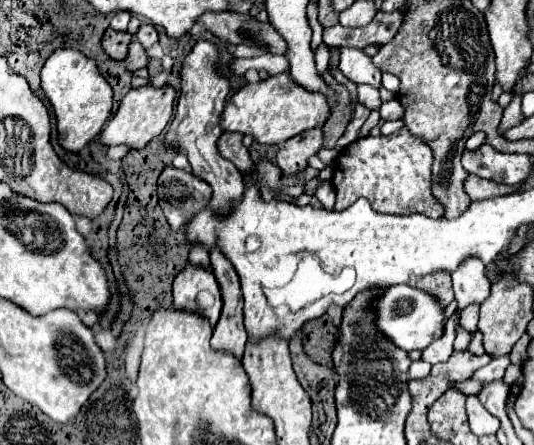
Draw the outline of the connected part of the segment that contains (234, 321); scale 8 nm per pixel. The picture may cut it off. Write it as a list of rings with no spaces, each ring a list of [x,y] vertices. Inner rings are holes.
[[[218,248],[210,250],[210,264],[216,274],[216,280],[222,290],[222,312],[220,320],[216,322],[214,334],[210,344],[216,350],[232,352],[234,356],[242,358],[244,344],[248,340],[246,328],[244,328],[244,314],[242,314],[242,292],[240,292],[240,280],[234,272],[234,266]]]

